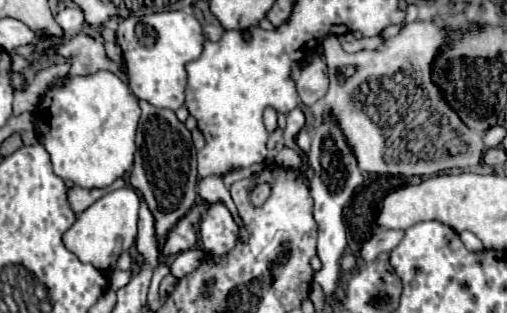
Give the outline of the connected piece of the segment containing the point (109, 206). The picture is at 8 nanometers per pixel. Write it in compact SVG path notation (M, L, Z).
M132 187L110 191L108 195L104 195L78 215L76 223L64 233L64 245L82 263L92 263L100 271L112 271L118 255L122 251L128 251L136 239L138 207L140 207L140 197Z

